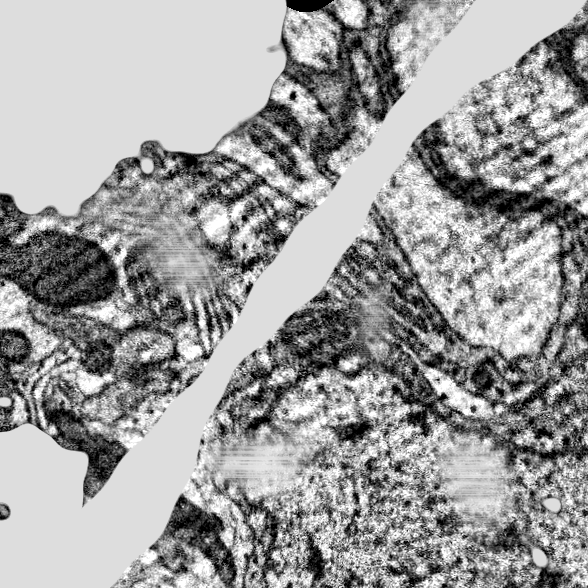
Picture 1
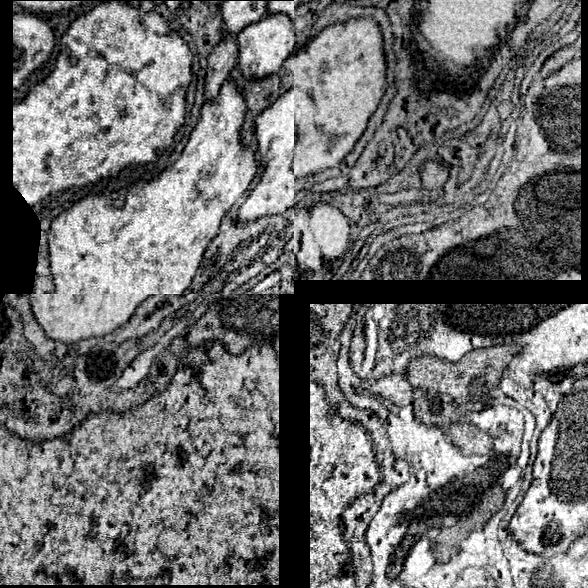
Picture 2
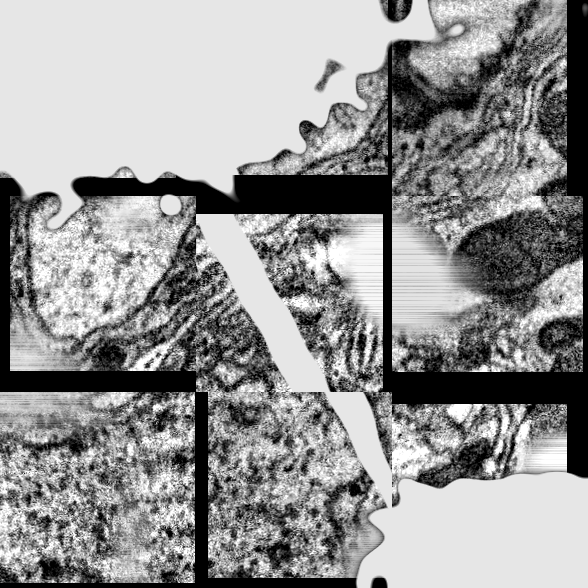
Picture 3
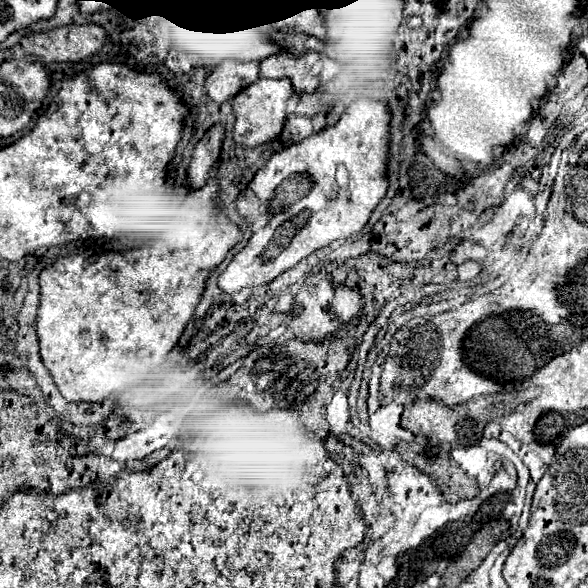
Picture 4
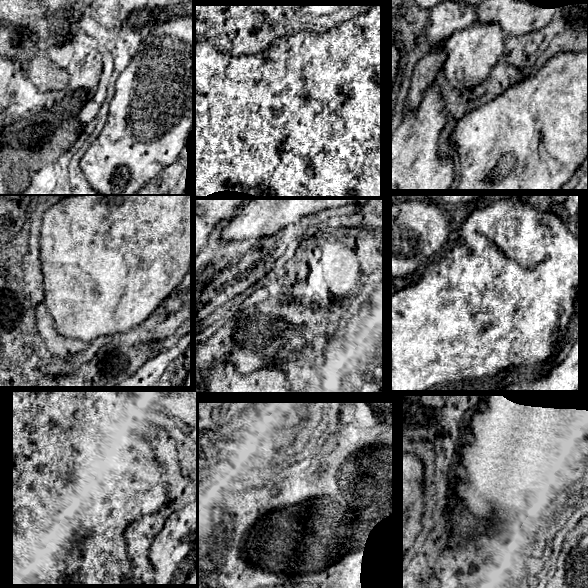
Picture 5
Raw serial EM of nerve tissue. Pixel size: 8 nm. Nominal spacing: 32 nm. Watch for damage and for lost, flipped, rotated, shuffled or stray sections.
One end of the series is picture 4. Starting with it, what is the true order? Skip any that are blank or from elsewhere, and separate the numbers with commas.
4, 1, 3, 5, 2

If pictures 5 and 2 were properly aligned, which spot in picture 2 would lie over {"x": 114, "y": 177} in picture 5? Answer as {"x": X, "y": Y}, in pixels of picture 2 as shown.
{"x": 545, "y": 535}

